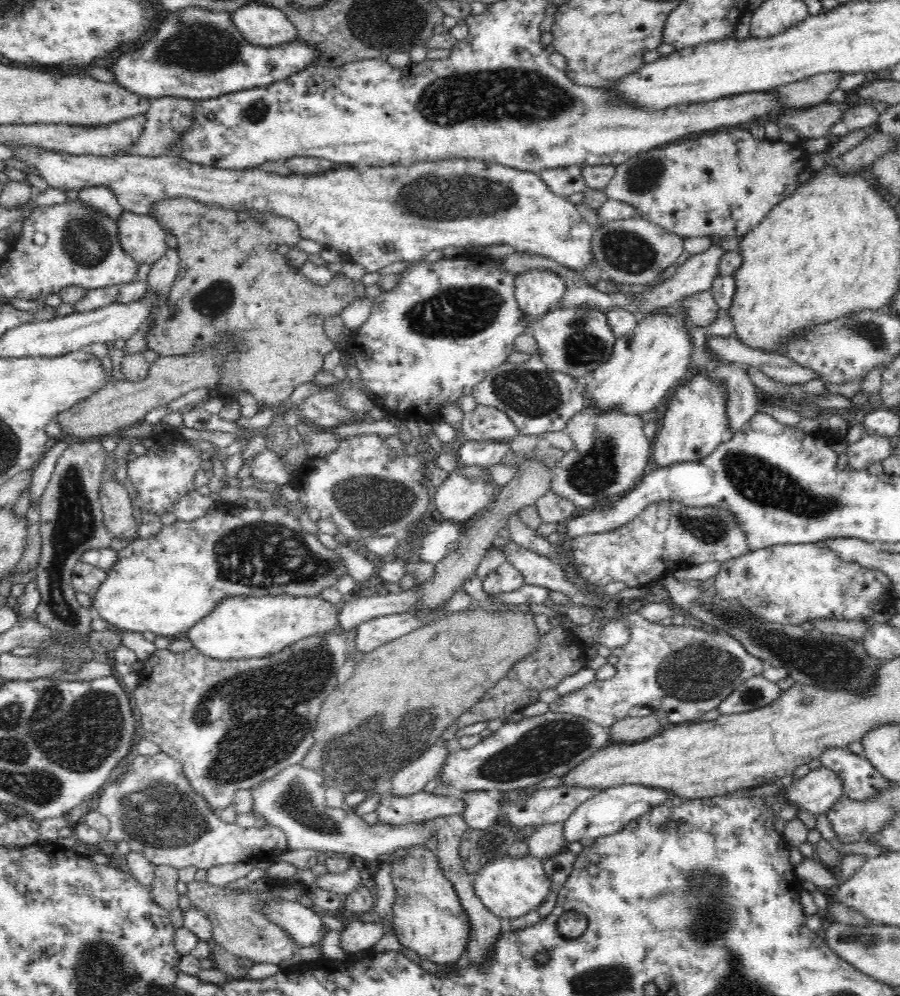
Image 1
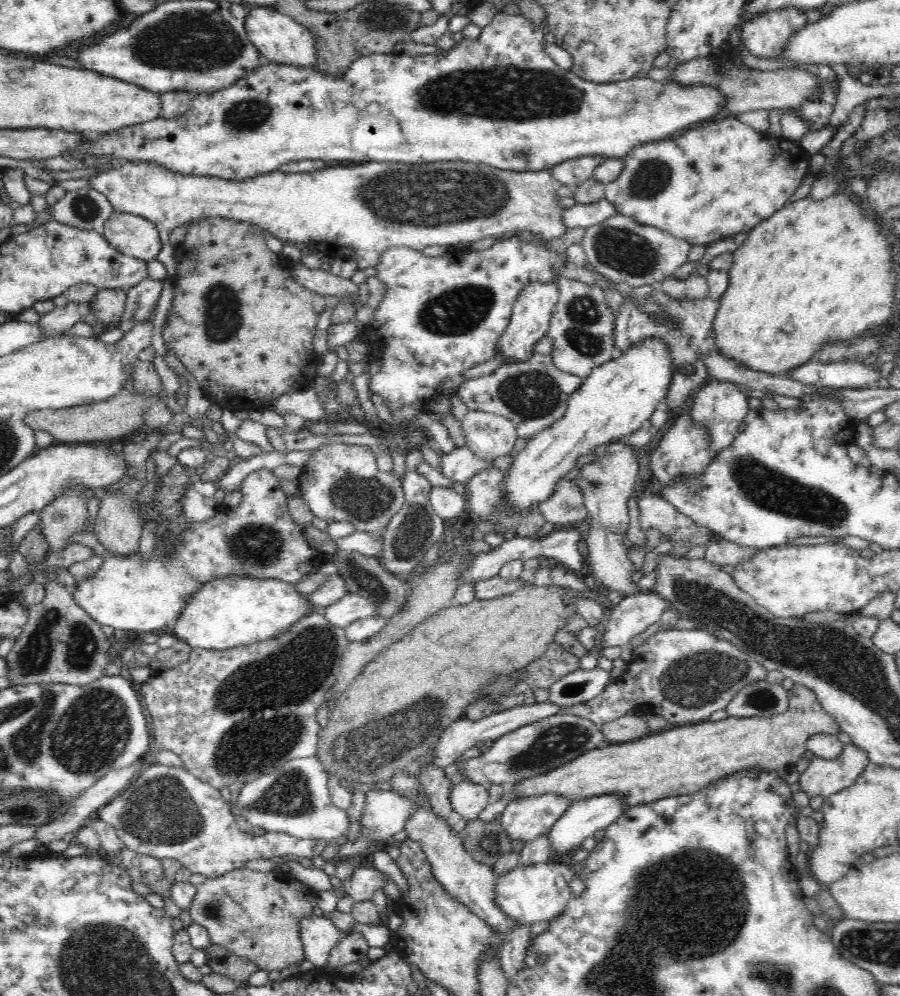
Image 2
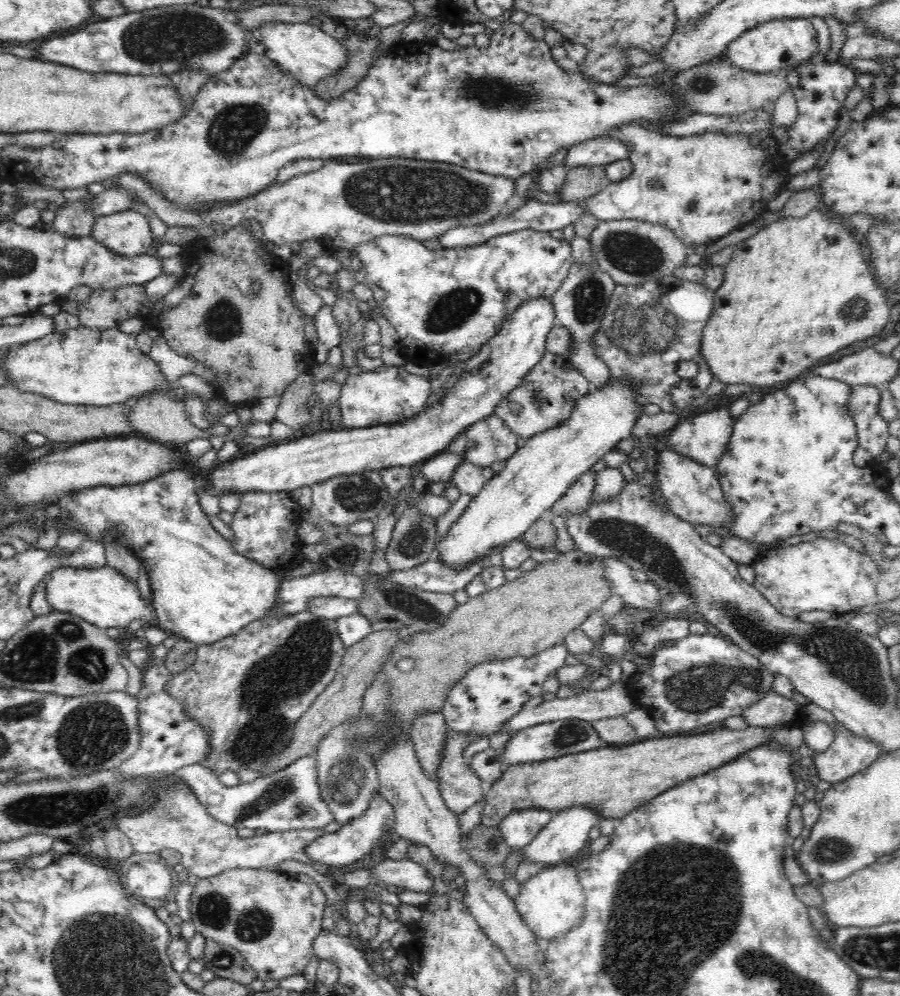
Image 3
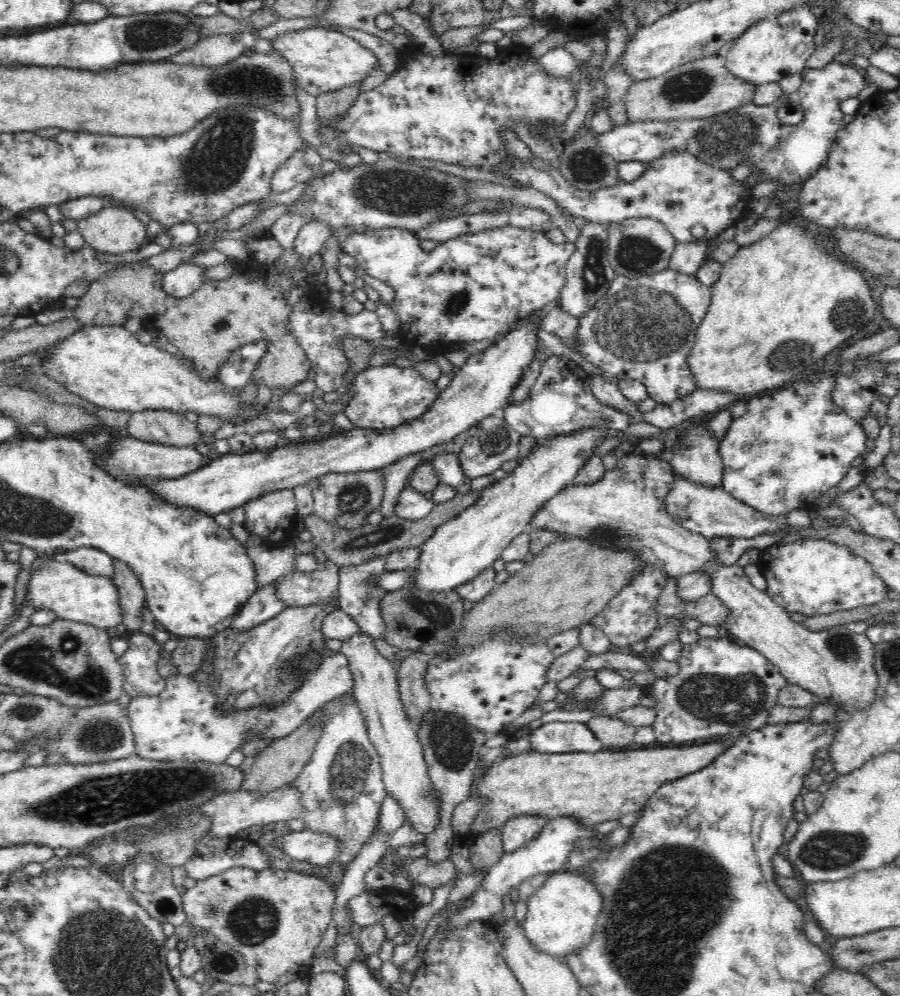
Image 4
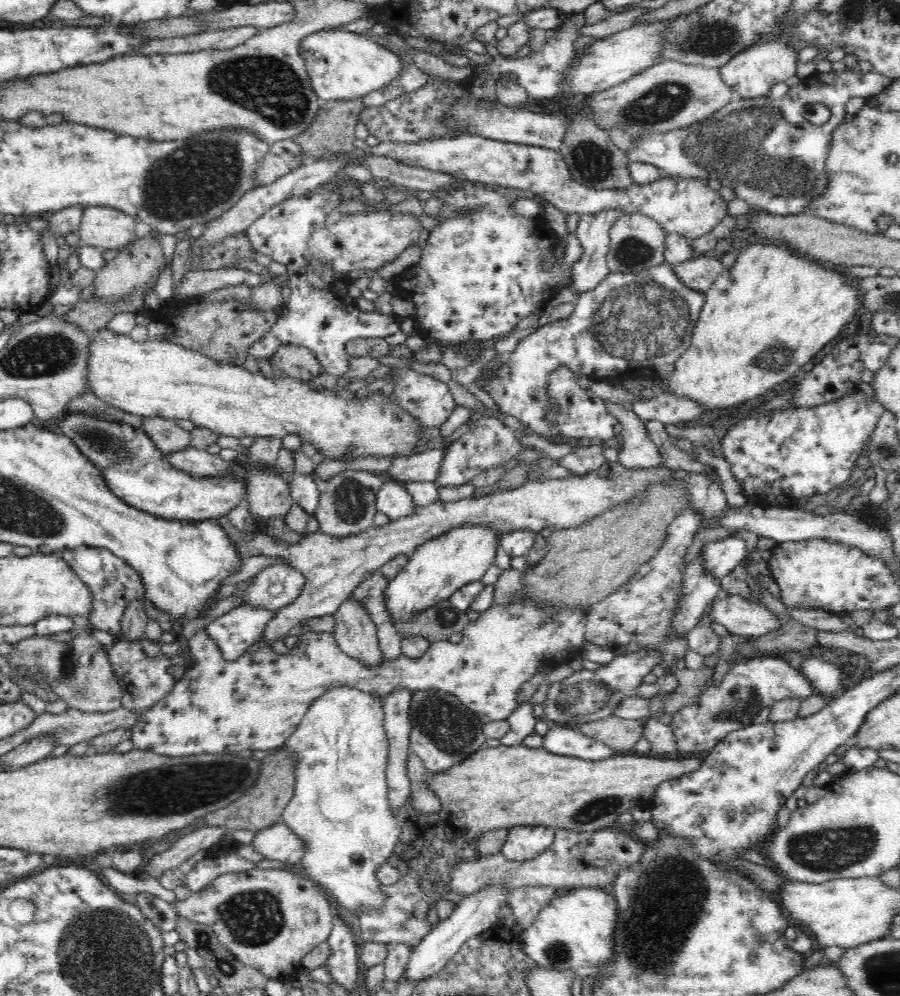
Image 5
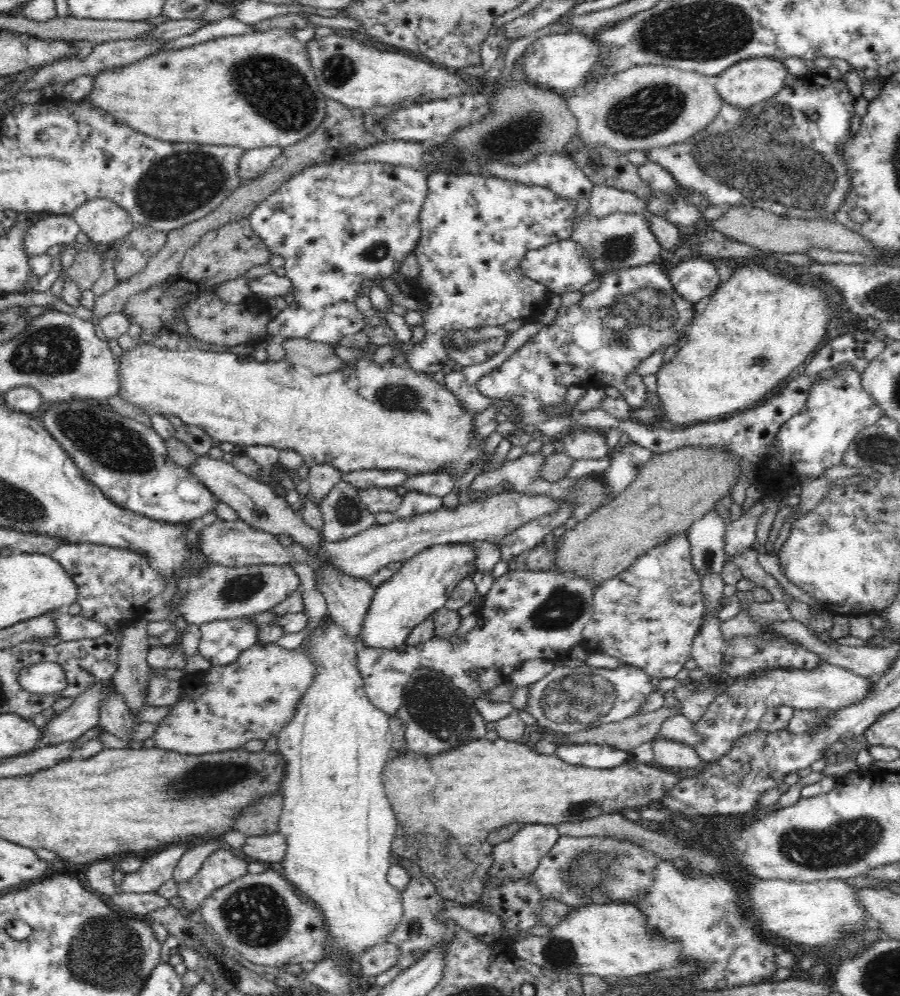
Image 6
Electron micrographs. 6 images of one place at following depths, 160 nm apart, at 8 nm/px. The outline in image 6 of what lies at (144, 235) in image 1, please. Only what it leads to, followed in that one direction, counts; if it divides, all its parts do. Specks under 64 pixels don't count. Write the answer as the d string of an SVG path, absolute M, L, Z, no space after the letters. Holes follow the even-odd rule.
M96 198L85 202L73 213L74 221L80 226L81 232L90 238L90 244L98 247L107 247L120 243L123 238L134 229L130 214L116 202L106 198Z

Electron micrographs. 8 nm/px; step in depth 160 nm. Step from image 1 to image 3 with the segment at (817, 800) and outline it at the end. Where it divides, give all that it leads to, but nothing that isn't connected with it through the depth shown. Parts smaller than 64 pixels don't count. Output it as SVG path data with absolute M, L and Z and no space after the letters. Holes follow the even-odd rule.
M840 723L834 730L834 743L811 756L818 778L832 785L866 770L881 755L881 748L874 741L848 733Z

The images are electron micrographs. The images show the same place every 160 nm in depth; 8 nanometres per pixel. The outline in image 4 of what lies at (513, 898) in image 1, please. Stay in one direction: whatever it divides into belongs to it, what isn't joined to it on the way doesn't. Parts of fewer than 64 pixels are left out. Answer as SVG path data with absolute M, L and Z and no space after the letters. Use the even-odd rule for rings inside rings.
M566 870L549 873L544 884L526 899L523 929L536 949L562 960L568 953L583 949L592 942L602 897L582 873Z

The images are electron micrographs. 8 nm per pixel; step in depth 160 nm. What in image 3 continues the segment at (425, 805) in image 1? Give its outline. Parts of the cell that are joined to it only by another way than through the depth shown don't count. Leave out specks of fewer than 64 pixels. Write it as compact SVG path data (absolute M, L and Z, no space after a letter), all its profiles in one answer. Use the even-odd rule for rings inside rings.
M381 792L374 796L374 800L370 800L368 810L364 811L358 818L353 819L347 825L342 826L335 833L327 833L318 838L306 848L308 857L312 860L322 862L328 866L343 867L348 864L358 862L365 854L371 854L372 850L378 846L380 838L395 828L394 810L390 802L381 796Z

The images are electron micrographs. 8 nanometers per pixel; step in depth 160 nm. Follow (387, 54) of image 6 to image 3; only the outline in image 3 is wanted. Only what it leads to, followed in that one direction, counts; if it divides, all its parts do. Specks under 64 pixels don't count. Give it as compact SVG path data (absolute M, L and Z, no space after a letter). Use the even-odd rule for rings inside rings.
M269 22L249 34L249 48L266 56L289 73L302 85L315 88L324 77L336 73L348 60L347 50L341 42L326 34L321 28L308 23Z

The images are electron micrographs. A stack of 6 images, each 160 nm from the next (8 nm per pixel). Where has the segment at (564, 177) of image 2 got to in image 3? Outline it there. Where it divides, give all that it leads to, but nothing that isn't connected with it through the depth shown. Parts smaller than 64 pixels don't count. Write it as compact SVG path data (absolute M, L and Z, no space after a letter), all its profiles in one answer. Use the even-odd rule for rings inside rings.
M600 136L588 142L578 142L567 149L563 164L566 169L578 166L602 166L628 157L629 146L626 146L625 142L611 136Z

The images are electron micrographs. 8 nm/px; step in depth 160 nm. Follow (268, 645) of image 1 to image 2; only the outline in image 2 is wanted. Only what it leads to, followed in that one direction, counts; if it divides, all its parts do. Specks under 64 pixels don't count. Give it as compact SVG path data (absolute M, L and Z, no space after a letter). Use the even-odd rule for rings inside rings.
M226 576L206 582L192 598L186 602L182 614L178 616L171 632L180 641L193 649L228 650L236 646L248 646L274 638L302 618L317 612L308 605L308 599L295 587L276 578L240 578Z

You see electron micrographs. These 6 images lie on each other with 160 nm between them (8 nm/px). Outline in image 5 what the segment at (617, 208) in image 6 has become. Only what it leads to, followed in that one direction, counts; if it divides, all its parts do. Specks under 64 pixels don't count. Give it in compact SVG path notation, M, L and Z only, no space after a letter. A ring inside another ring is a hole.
M607 209L597 214L583 215L580 218L575 236L578 237L580 247L583 250L582 258L574 266L571 266L569 270L570 288L571 290L576 290L579 295L588 292L588 290L594 290L611 273L607 262L611 242L609 233L612 226L623 214L624 211L620 211L620 209Z

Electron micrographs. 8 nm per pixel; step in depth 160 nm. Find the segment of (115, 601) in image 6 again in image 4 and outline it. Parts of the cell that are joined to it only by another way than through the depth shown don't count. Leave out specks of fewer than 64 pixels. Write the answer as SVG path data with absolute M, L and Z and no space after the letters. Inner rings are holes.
M78 547L74 550L64 552L63 559L77 566L86 573L112 578L114 574L113 559L106 551L96 547Z

